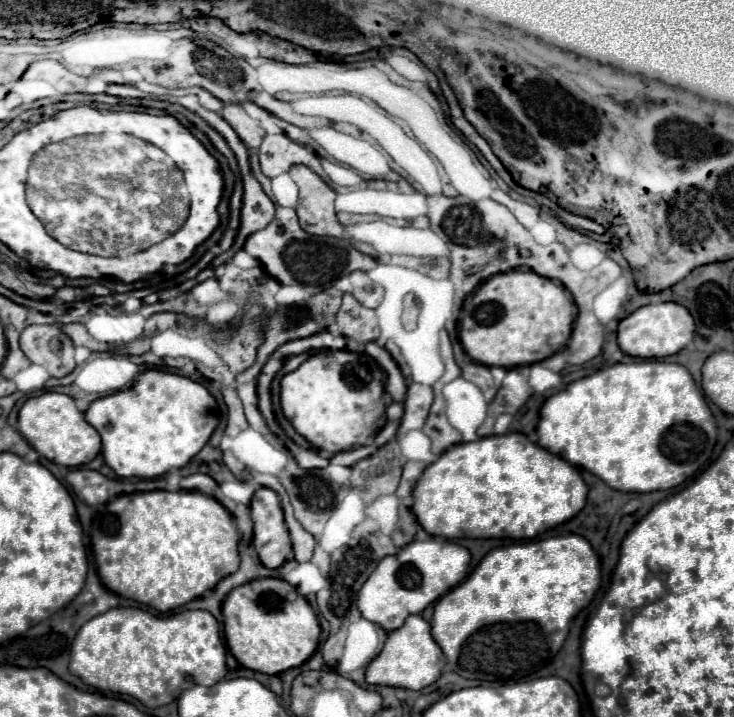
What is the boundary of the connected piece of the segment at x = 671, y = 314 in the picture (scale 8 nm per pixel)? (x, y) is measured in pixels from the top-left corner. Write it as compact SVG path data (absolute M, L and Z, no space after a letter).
M654 303L636 309L632 315L620 321L618 325L618 345L626 355L652 359L652 357L668 357L684 349L694 337L694 319L686 307L678 303Z

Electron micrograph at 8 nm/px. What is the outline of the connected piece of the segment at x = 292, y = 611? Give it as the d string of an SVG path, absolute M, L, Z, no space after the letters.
M254 579L228 593L222 603L224 637L230 653L248 669L278 675L300 667L318 645L320 625L308 601L284 579Z

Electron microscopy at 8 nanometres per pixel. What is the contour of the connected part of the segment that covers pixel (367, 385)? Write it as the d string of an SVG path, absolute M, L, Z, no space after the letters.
M320 351L310 355L296 371L280 381L284 417L320 453L330 455L364 445L380 429L384 417L386 375L366 353Z

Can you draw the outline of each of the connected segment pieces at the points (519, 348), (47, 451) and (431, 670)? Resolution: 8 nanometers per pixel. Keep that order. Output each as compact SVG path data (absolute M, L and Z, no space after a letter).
M512 269L488 277L466 297L458 323L460 343L474 361L488 367L532 365L564 349L574 315L574 301L558 281L534 271Z
M46 391L42 395L30 397L18 411L18 429L40 455L66 467L78 467L92 461L102 447L98 431L94 431L94 427L86 423L84 413L76 409L74 399L56 391Z
M410 615L402 627L388 633L382 651L366 667L366 683L420 691L440 677L444 663L446 657L442 655L442 649L434 643L428 621L424 621L420 615Z

